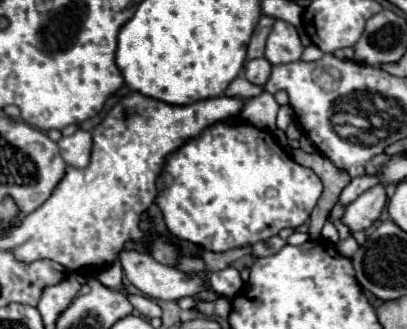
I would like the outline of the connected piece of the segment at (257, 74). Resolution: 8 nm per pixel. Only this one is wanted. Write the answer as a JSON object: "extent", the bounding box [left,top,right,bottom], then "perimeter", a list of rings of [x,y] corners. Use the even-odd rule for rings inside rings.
{"extent":[243,58,271,86],"perimeter":[[[265,58],[249,60],[249,62],[245,64],[245,72],[243,72],[243,76],[245,76],[249,82],[261,84],[261,86],[267,82],[269,74],[271,74],[271,64],[269,64],[269,60],[265,60]]]}

